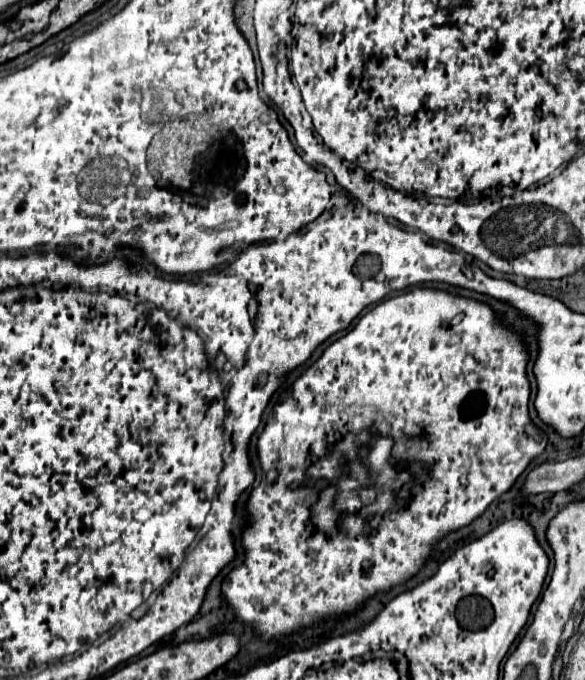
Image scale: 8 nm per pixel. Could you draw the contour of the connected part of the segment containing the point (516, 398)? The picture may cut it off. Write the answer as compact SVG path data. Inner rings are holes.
M413 288L413 290L409 290L409 292L405 292L405 294L401 294L401 296L395 296L395 298L391 298L391 300L385 300L385 302L381 302L381 304L379 304L379 306L375 306L375 308L373 308L373 310L369 310L369 312L367 312L367 314L365 314L365 316L363 316L363 318L361 318L361 320L359 320L359 322L357 322L357 326L355 326L355 328L353 328L353 330L351 330L351 332L349 332L349 334L347 334L347 336L343 336L343 338L339 338L339 340L335 340L335 342L333 342L333 344L331 344L331 346L329 346L329 348L327 348L327 350L325 350L325 352L323 352L323 356L321 356L321 358L319 358L319 360L317 360L317 362L315 362L315 364L311 364L311 366L309 366L309 368L307 368L307 372L303 372L303 376L301 376L301 378L299 378L299 380L297 380L297 382L295 382L295 388L293 388L293 394L291 394L291 396L289 396L289 398L287 398L287 400L283 400L283 402L279 402L279 404L277 404L277 406L275 406L275 410L273 410L273 414L271 414L271 416L269 416L269 420L267 420L267 424L265 424L265 430L263 430L263 432L261 432L261 436L259 436L259 440L257 440L257 454L259 454L259 460L261 460L261 468L263 468L263 472L271 472L271 470L275 470L275 472L279 472L279 476L277 476L277 480L273 480L273 482L269 482L269 480L267 480L267 478L265 478L265 476L263 476L263 480L261 480L261 482L259 482L259 484L257 484L257 486L255 486L255 488L253 488L253 500L249 500L249 502L247 502L247 510L249 510L249 516L251 516L251 526L249 526L249 528L245 528L245 532L243 532L243 548L245 548L245 562L243 562L243 564L241 564L241 566L237 566L237 584L231 584L231 580L227 580L227 582L225 582L225 588L223 588L223 594L225 594L225 596L227 596L227 602L229 602L229 604L231 604L231 606L233 606L233 608L235 608L235 612L237 612L237 616L239 616L239 618L241 618L241 620L243 620L243 622L245 622L245 624L255 624L255 630L257 630L257 632L259 632L259 634L261 634L261 636L263 636L263 640L279 640L279 638L281 638L281 636L285 636L285 634L289 634L289 632L295 632L295 630L299 630L299 628L305 628L305 626L309 626L309 622L307 622L307 620L319 620L319 622L321 622L321 620L323 620L323 618L327 618L327 616L341 616L341 614L345 614L345 612L353 612L353 610L357 610L357 608L359 608L359 606L361 606L361 604L363 604L363 600L365 600L365 598L369 598L369 596L373 596L373 594L375 594L375 592L379 592L379 590L385 590L385 588L389 588L389 586L393 586L393 584L399 584L399 582L405 582L405 580L407 580L407 578L411 578L411 576L413 576L413 574L415 574L415 572L419 572L419 568L421 568L421 566L423 566L423 562L425 562L425 560L427 560L427 558L429 558L429 554L431 554L431 548L433 548L433 544L435 544L435 542L439 542L439 540L441 540L441 538L443 538L443 536L445 536L445 534L449 534L449 532L453 532L453 530L457 530L457 528L461 528L461 526L467 526L467 524L469 524L469 522L473 522L473 520L475 520L475 518L477 518L477 516L481 516L481 514L483 514L483 512L485 512L485 508L487 508L487 506L489 506L489 504L491 504L491 502L493 502L493 500L495 500L495 498L497 498L497 496L501 496L501 494L503 494L503 492L507 492L507 490L509 490L509 488L511 488L511 486L513 486L513 482L515 482L515 480L517 480L517 478L519 478L519 476L521 476L521 472L523 472L523 470L525 470L525 468L527 468L527 466L529 466L529 462L531 462L531 460L533 460L533 458L535 458L535 456L537 456L537 454L541 454L541 452L543 452L543 448L545 448L545 446L543 446L543 444L541 444L541 442L537 442L537 440L535 440L535 438L531 438L531 436L529 436L529 434L527 434L527 432L525 432L525 426L527 426L527 424L529 424L529 410L527 410L527 404L529 404L529 380L527 380L527 370L525 370L525 368L527 368L527 360L529 360L529 356L527 356L527 352L525 352L525 348L523 348L523 342L521 342L521 340L519 340L519 336L517 336L517 334L513 334L513 332L511 332L511 330L507 330L507 328L503 328L503 326L501 326L501 324L499 324L499 322L497 322L497 318L495 318L495 312L493 312L493 310L491 310L491 308L489 308L489 306L487 306L487 304L481 304L481 302L473 302L473 300L469 300L469 298L461 298L461 296L453 296L453 294L447 294L447 292L443 292L443 290L429 290L429 288ZM370 439L371 439L371 440L372 440L372 439L373 439L373 445L372 445L372 448L375 448L375 450L377 450L377 449L378 449L378 448L379 448L379 451L371 451L371 459L368 459L368 460L367 460L367 461L368 461L368 464L369 464L369 468L370 468L370 470L371 470L371 473L372 473L372 475L373 475L373 482L372 482L372 484L371 484L371 487L375 487L375 488L376 488L376 489L377 489L377 490L378 490L378 513L377 513L377 511L376 511L376 507L375 507L375 506L376 506L376 505L375 505L375 503L373 503L373 504L371 504L371 502L375 502L375 500L377 500L377 492L375 492L375 490L373 490L373 488L367 488L367 484L369 484L369 482L371 482L371 478L369 478L369 472L367 472L367 468L363 468L363 462L361 462L361 460L355 460L355 462L349 462L349 466L347 466L347 468L349 468L349 472L347 472L347 474L343 474L343 476L341 476L341 480L339 480L339 477L340 477L340 475L341 475L341 473L342 473L342 471L341 471L341 470L340 470L340 468L339 468L339 469L338 469L338 464L339 464L339 466L340 466L340 464L341 464L341 461L342 461L342 460L343 460L343 456L347 456L347 458L356 458L356 457L359 457L359 456L361 456L361 455L362 455L362 456L363 456L363 455L366 455L366 454L368 454L368 453L367 453L367 452L365 452L365 453L364 453L364 452L362 452L362 451L360 451L360 449L359 449L359 447L360 447L360 444L362 444L362 443L363 443L363 442L365 442L365 441L367 441L367 440L370 440ZM390 452L391 452L391 456L399 456L399 462L407 462L407 463L406 463L406 464L404 464L404 469L403 469L403 473L402 473L402 472L401 472L401 471L398 471L398 470L397 470L397 469L396 469L396 468L395 468L395 469L394 469L394 467L393 467L393 466L391 466L391 465L390 465L390 464L389 464L389 463L388 463L388 458L389 458L389 453L390 453ZM292 477L293 477L293 481L298 481L298 482L303 482L303 480L304 480L304 479L305 479L305 482L304 482L304 484L303 484L303 487L309 487L309 488L303 488L303 490L301 490L301 488L297 488L297 490L291 490L291 488L290 488L290 484L291 484L291 483L292 483ZM320 478L325 478L325 479L327 479L327 480L328 480L328 481L329 481L329 483L330 483L330 485L329 485L329 487L328 487L328 488L327 488L327 489L326 489L326 491L325 491L325 493L323 493L323 499L319 499L319 494L321 494L321 492L323 492L323 490L321 490L321 488L319 488L319 484L325 484L325 482L323 482L323 480L318 480L318 479L320 479ZM338 481L339 481L339 494L337 494L337 498L335 498L335 510L337 510L337 520L341 520L341 518L343 518L343 516L348 516L348 517L347 517L347 518L346 518L346 519L345 519L345 520L344 520L344 522L343 522L343 527L344 527L344 528L346 528L346 529L347 529L347 530L339 530L339 534L337 534L337 533L338 533L338 528L337 528L337 525L336 525L336 514L335 514L335 510L334 510L334 508L333 508L333 505L332 505L332 504L333 504L333 500L334 500L334 497L335 497L335 495L336 495L336 492L337 492L337 489L336 489L336 485L337 485L337 483L338 483ZM404 484L405 484L405 486L403 486L403 488L401 488L401 490L399 490L399 492L397 492L397 498L409 498L409 504L397 504L397 503L393 503L393 502L394 502L394 500L395 500L395 499L394 499L394 496L393 496L393 495L392 495L392 492L393 492L393 491L394 491L394 490L397 490L397 489L398 489L398 487L400 487L400 486L402 486L402 485L404 485ZM371 513L374 513L374 514L376 514L376 513L377 513L377 515L381 515L381 516L373 516L373 518L371 518L371 520L369 520L369 522L368 522L368 516L369 516L369 515L370 515L370 514L371 514ZM314 517L315 517L315 518L320 518L320 519L319 519L319 522L321 522L321 523L322 523L322 524L319 524L319 526L317 526L317 527L318 527L318 528L319 528L319 529L320 529L320 530L317 530L317 528L315 528L315 522L313 522L313 520L311 520L311 518L314 518Z

